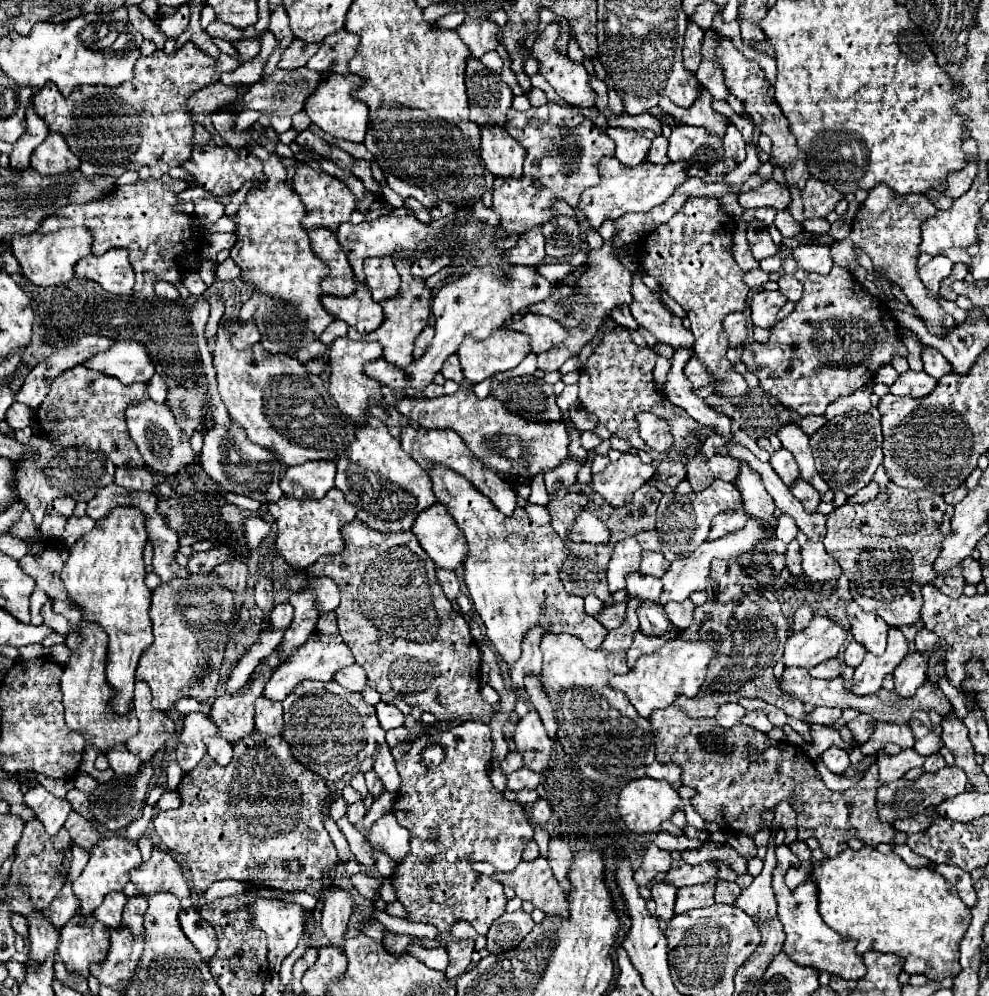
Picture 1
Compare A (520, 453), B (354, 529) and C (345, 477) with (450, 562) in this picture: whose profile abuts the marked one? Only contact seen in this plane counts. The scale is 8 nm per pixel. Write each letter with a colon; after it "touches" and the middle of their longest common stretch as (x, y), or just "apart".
A: apart
B: touches (423, 549)
C: touches (421, 513)

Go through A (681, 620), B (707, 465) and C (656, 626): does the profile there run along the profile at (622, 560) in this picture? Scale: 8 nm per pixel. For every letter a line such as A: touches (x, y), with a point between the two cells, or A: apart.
A: apart
B: apart
C: apart

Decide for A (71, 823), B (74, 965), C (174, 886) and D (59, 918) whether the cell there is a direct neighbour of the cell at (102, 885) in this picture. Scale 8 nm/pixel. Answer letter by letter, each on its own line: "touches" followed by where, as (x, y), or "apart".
A: touches (95, 844)
B: touches (84, 915)
C: touches (133, 869)
D: touches (75, 896)

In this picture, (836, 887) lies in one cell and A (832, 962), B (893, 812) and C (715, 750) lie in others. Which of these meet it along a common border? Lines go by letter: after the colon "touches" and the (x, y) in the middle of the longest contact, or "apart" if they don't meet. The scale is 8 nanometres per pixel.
A: touches (827, 923)
B: apart
C: touches (838, 854)

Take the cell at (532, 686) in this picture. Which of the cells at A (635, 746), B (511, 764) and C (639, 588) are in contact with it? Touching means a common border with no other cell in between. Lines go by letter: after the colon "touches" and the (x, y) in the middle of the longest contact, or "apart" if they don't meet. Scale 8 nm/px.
A: touches (551, 704)
B: apart
C: apart

